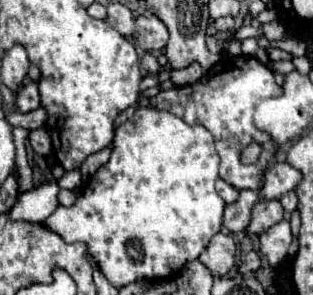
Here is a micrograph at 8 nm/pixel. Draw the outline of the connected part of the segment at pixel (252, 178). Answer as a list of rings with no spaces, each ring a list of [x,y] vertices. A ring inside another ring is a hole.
[[[225,56],[195,84],[189,84],[183,88],[175,86],[171,90],[159,92],[155,98],[151,98],[151,104],[155,108],[177,114],[189,126],[195,126],[195,124],[205,126],[213,134],[217,154],[221,158],[219,176],[227,180],[229,184],[233,184],[237,190],[243,190],[243,188],[257,190],[263,182],[263,170],[275,154],[275,144],[269,140],[269,136],[265,136],[265,132],[253,126],[253,110],[255,110],[255,104],[259,104],[261,100],[279,96],[279,94],[281,94],[281,86],[275,84],[273,72],[267,66],[263,66],[251,56]],[[251,142],[261,142],[263,146],[259,164],[241,162],[241,152]]]

